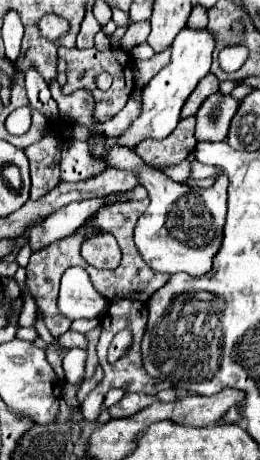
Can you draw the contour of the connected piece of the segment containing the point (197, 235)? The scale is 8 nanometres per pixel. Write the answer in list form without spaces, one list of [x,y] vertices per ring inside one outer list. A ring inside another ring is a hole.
[[[112,147],[108,151],[110,165],[136,173],[150,195],[148,209],[140,215],[134,229],[134,243],[150,269],[160,273],[188,273],[202,277],[212,269],[212,259],[220,249],[220,239],[226,221],[226,189],[228,177],[220,175],[210,189],[186,187],[168,179],[158,169],[146,165],[132,149]]]

